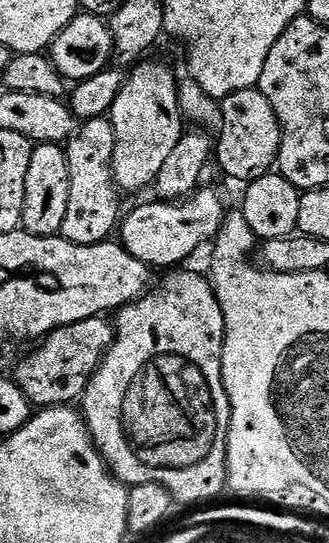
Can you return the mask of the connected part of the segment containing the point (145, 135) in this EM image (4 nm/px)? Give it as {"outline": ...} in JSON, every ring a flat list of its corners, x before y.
{"outline":[[148,61,140,62,138,65,130,68,129,74,124,78,123,88,121,93,117,93,117,101,113,101,109,118,113,125,113,133,115,134,115,148,113,149,113,161,111,168,115,174,115,185,119,188,120,192,127,193,127,191,143,191,146,187,150,188,157,176,161,173,161,165,165,165,166,159,169,158,169,153,173,153,173,149,177,149,177,145,181,141,181,137,185,133,185,116,179,105,179,88,181,86,180,80,175,80,175,75,163,63,147,63]]}

